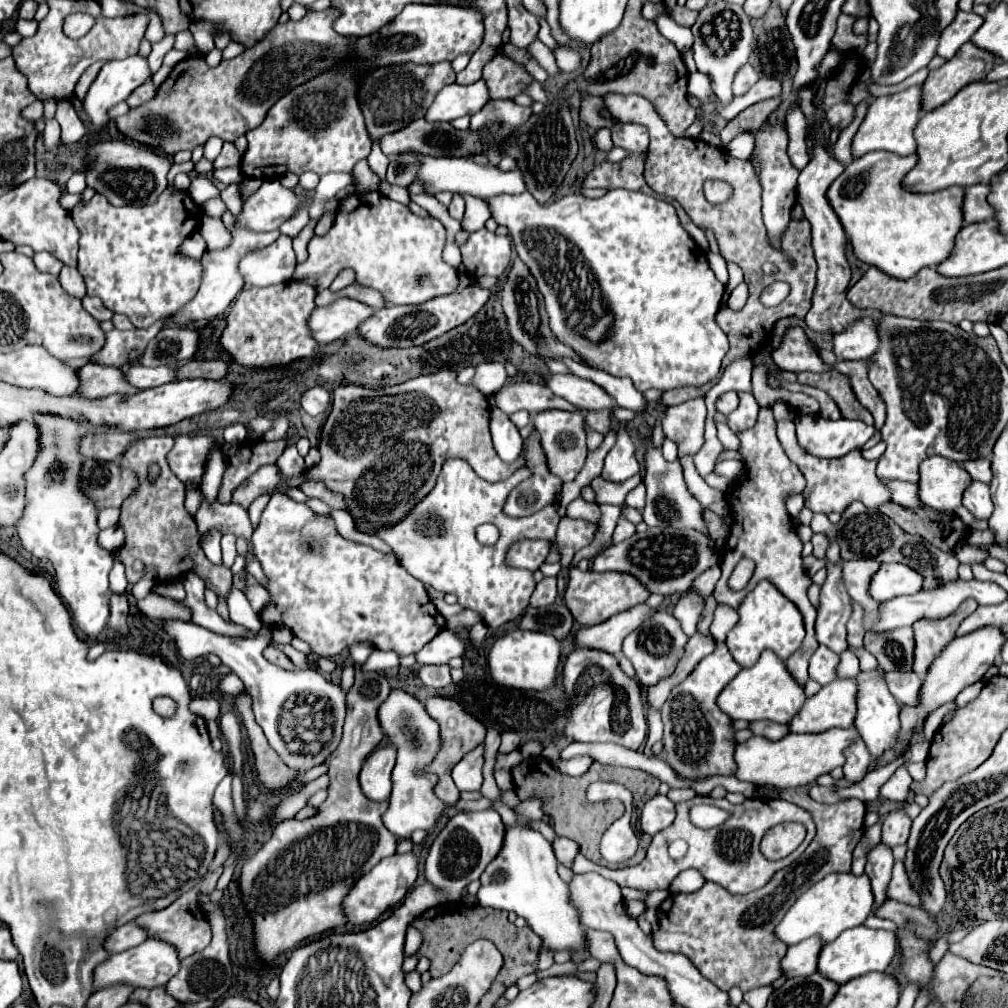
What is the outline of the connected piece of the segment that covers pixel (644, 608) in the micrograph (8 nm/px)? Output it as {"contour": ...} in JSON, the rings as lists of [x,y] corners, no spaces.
{"contour":[[[640,603],[628,611],[622,611],[618,615],[612,615],[608,621],[584,627],[576,635],[576,645],[594,647],[602,651],[610,651],[612,655],[620,655],[620,647],[626,635],[630,635],[634,629],[638,629],[646,619],[650,619],[658,609]]]}

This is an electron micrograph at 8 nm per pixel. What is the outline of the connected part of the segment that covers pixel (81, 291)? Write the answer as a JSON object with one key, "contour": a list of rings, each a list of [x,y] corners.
{"contour":[[[62,267],[58,279],[60,279],[62,289],[64,289],[68,295],[72,295],[72,297],[76,297],[76,299],[82,299],[82,297],[86,295],[86,287],[84,287],[82,275],[78,273],[76,267]]]}

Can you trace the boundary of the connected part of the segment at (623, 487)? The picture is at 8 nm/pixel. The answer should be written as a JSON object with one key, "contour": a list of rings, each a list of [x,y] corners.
{"contour":[[[640,474],[626,480],[624,483],[611,483],[611,481],[598,476],[591,482],[591,487],[596,493],[596,502],[601,504],[612,504],[621,507],[625,504],[627,493],[641,482]]]}

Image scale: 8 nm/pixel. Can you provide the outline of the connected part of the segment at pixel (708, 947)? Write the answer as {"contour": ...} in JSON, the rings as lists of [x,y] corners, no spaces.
{"contour":[[[760,785],[758,795],[772,799],[774,793],[782,793],[782,799],[806,809],[816,823],[816,837],[808,849],[788,867],[778,871],[766,887],[748,895],[732,895],[722,885],[706,881],[698,891],[688,895],[670,895],[658,907],[660,929],[654,933],[654,945],[660,951],[672,951],[686,955],[696,969],[712,981],[718,989],[728,991],[738,985],[742,991],[772,985],[782,977],[780,961],[784,959],[788,945],[774,935],[776,925],[796,899],[808,891],[814,883],[834,871],[850,871],[852,853],[864,835],[864,803],[860,799],[848,799],[834,805],[816,803],[808,795],[808,785],[796,789],[776,789],[772,785]]]}

